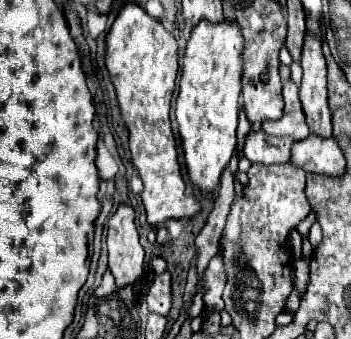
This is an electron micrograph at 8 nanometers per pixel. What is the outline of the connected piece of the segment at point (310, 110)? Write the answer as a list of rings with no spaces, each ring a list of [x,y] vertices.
[[[310,32],[304,34],[300,66],[304,70],[300,100],[306,122],[312,134],[328,138],[332,134],[332,112],[326,100],[326,60],[322,54],[322,42],[318,36],[310,36]]]

